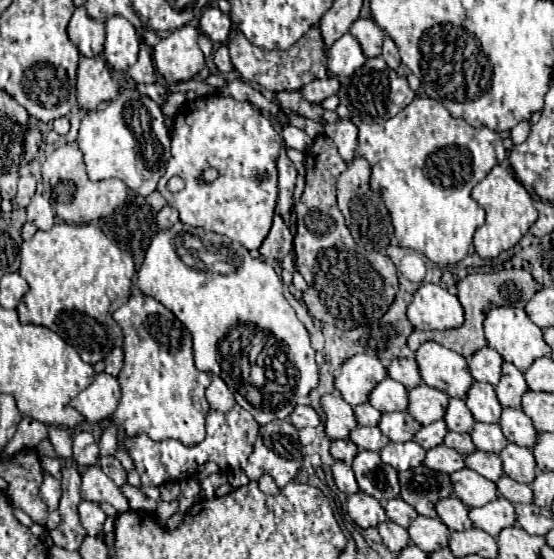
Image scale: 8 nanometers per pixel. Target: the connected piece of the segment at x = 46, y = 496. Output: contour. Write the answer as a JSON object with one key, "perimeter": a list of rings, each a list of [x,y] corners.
{"perimeter":[[[44,474],[44,482],[42,482],[42,486],[40,486],[40,496],[42,496],[42,500],[46,502],[48,512],[56,510],[56,508],[58,508],[58,502],[60,502],[60,496],[62,496],[60,480],[56,480],[56,478],[50,476],[50,474]]]}

